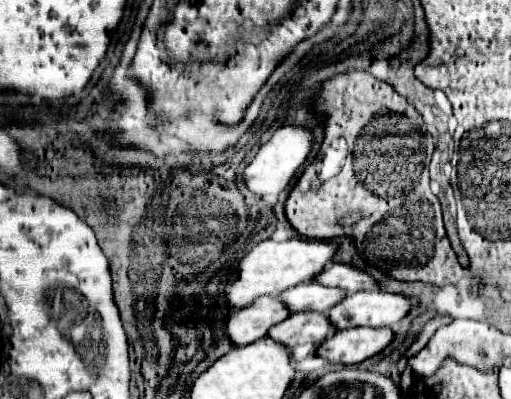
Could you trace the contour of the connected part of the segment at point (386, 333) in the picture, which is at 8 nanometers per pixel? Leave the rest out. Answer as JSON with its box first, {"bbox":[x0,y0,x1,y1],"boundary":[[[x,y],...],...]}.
{"bbox":[316,328,392,364],"boundary":[[[348,328],[330,334],[318,348],[316,356],[334,364],[356,364],[382,352],[392,340],[390,328]]]}

